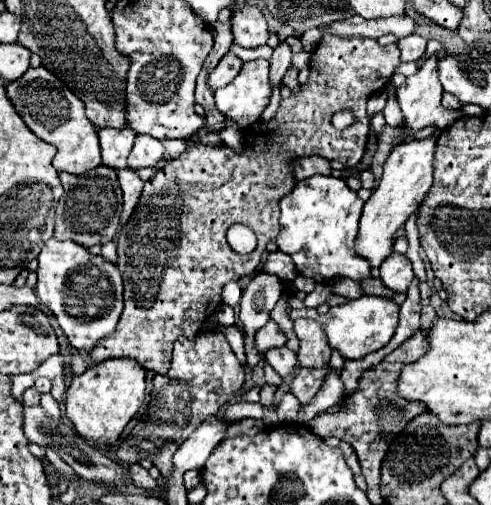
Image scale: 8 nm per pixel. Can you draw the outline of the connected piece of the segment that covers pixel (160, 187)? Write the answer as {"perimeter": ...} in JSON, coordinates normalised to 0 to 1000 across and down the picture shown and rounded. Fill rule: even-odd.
{"perimeter":[[[660,69],[652,85],[644,89],[644,97],[635,101],[631,156],[627,156],[627,164],[611,172],[611,184],[607,184],[607,188],[595,188],[595,192],[587,192],[587,196],[574,196],[570,216],[566,216],[566,224],[562,224],[562,232],[558,232],[554,240],[546,240],[546,244],[517,244],[517,248],[509,248],[509,251],[497,255],[497,299],[493,299],[493,303],[477,303],[477,299],[473,299],[468,291],[460,291],[460,287],[452,287],[452,291],[420,291],[420,287],[403,283],[403,287],[383,291],[367,311],[346,315],[346,319],[293,366],[289,390],[285,390],[285,398],[281,398],[281,406],[277,406],[277,414],[273,414],[265,438],[257,442],[257,450],[244,453],[244,465],[240,465],[240,473],[236,473],[236,477],[240,477],[240,521],[236,521],[236,529],[240,529],[240,537],[248,541],[248,549],[269,549],[269,552],[257,556],[257,564],[253,564],[253,616],[248,616],[244,640],[240,640],[236,655],[232,655],[220,671],[208,671],[208,675],[187,691],[187,699],[183,699],[187,711],[191,711],[196,719],[204,719],[204,715],[216,715],[216,711],[228,711],[228,707],[265,707],[265,711],[277,711],[289,727],[297,727],[297,731],[305,731],[305,735],[314,735],[314,739],[330,739],[330,743],[334,743],[334,739],[342,735],[342,727],[346,727],[350,679],[354,679],[367,663],[383,663],[383,667],[399,663],[399,659],[411,651],[411,644],[440,620],[444,604],[452,600],[452,592],[448,592],[452,568],[456,568],[464,556],[485,556],[485,552],[497,549],[497,545],[513,545],[513,541],[521,537],[530,513],[534,513],[534,501],[538,501],[538,493],[542,493],[542,481],[554,477],[554,473],[562,473],[562,465],[566,465],[566,457],[570,457],[570,442],[566,442],[566,430],[570,430],[570,410],[566,410],[570,386],[582,386],[582,382],[599,370],[599,362],[603,362],[603,354],[599,354],[599,347],[595,347],[591,319],[595,319],[599,311],[615,311],[615,307],[656,307],[660,315],[684,315],[684,319],[692,319],[701,331],[713,331],[713,335],[717,335],[717,331],[725,331],[725,323],[737,315],[737,303],[741,303],[741,291],[745,291],[745,271],[749,271],[749,251],[754,251],[754,236],[749,236],[749,224],[745,224],[745,200],[749,200],[749,192],[754,192],[758,184],[782,180],[782,172],[794,164],[794,156],[798,156],[802,137],[807,137],[811,125],[815,125],[815,97],[811,97],[811,89],[778,93],[778,89],[770,89],[766,77],[754,77],[754,73]],[[701,216],[713,216],[713,220],[721,224],[725,240],[721,240],[713,251],[705,251],[701,259],[676,255],[676,244],[672,244],[676,228],[680,228],[684,220],[701,220]],[[477,442],[505,446],[505,450],[521,461],[521,469],[525,469],[525,489],[521,489],[513,501],[489,505],[489,501],[481,501],[481,497],[464,485],[464,477],[460,477],[460,457],[464,457]],[[293,549],[379,549],[379,588],[375,588],[375,580],[371,580],[367,568],[363,568],[363,576],[358,576],[358,568],[342,568],[346,576],[338,576],[334,584],[326,584],[326,576],[314,568],[314,560],[310,560],[305,552],[293,552]]]}

